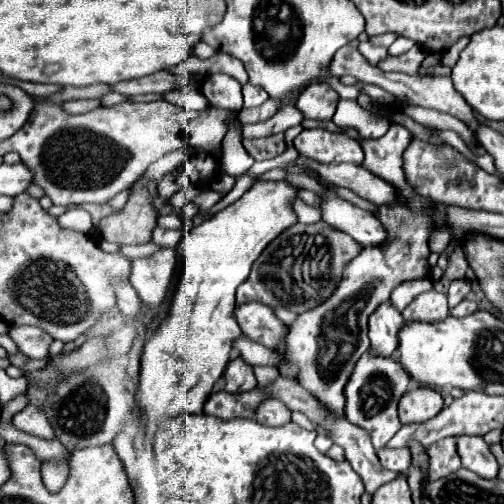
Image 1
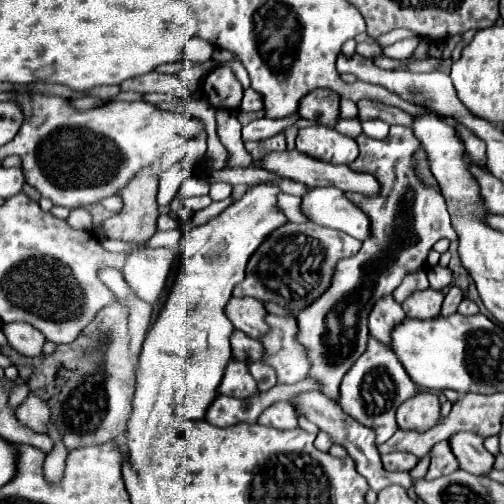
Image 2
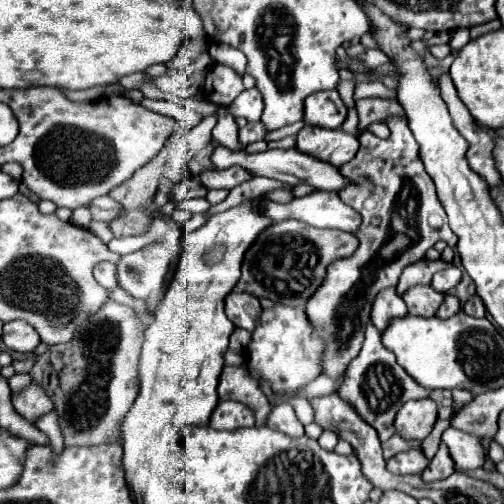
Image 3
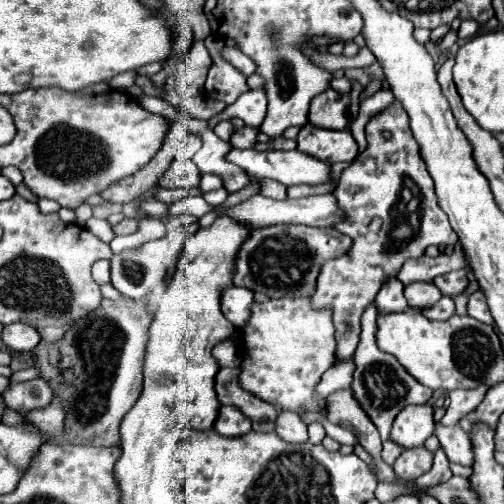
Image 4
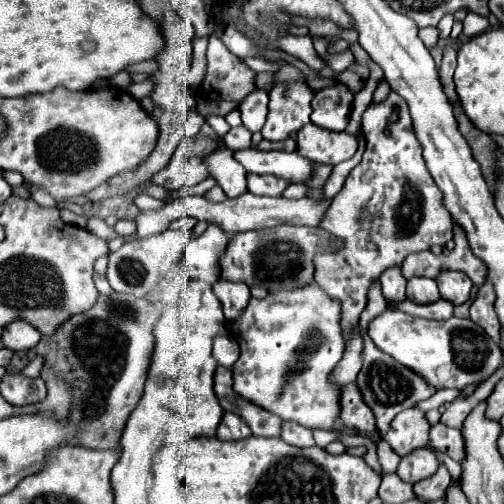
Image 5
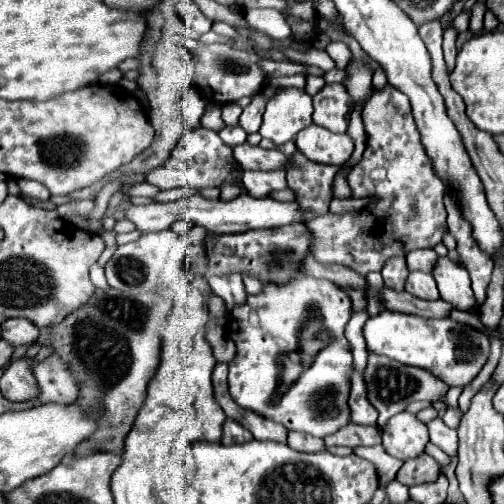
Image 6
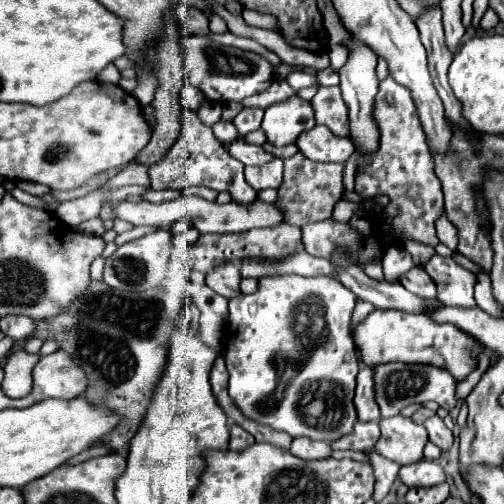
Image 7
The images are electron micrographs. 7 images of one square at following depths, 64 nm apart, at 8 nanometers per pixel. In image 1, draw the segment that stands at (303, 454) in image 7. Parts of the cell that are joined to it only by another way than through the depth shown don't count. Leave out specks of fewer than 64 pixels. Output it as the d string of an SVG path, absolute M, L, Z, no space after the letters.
M270 398L270 400L262 402L258 412L256 412L256 420L264 426L288 424L290 416L292 416L292 412L288 410L288 406L282 400L276 400L276 398Z

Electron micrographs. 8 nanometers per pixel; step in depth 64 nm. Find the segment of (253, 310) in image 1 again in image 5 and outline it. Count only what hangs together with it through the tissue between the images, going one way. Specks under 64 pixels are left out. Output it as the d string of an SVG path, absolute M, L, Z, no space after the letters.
M218 280L214 284L214 294L222 302L222 310L228 320L236 320L250 300L250 290L246 284L236 284L228 280Z

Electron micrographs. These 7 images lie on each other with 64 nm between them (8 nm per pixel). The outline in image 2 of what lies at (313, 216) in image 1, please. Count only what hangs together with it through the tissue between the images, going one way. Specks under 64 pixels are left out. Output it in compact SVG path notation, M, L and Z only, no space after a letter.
M278 194L278 206L282 208L282 212L286 214L286 218L290 222L308 222L308 218L300 212L300 198L292 196L292 194Z

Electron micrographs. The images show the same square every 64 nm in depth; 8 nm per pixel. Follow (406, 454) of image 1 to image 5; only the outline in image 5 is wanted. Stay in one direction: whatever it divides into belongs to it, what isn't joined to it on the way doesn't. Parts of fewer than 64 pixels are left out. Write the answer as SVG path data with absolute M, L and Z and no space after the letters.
M420 448L402 458L396 474L400 476L402 482L416 484L416 482L432 476L436 472L436 468L438 468L436 454L430 448Z

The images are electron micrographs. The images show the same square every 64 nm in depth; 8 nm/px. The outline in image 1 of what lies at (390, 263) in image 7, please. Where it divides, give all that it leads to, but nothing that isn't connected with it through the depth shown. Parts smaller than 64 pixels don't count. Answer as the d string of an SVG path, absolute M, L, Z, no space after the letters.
M388 300L388 304L380 304L380 308L370 316L372 350L382 356L392 356L398 346L396 334L400 326L404 326L404 318L396 308L392 308L392 302Z

